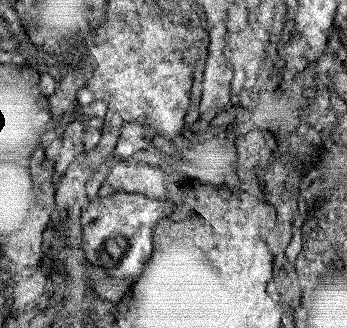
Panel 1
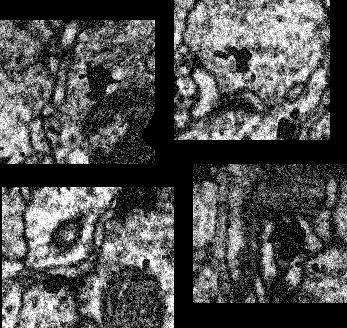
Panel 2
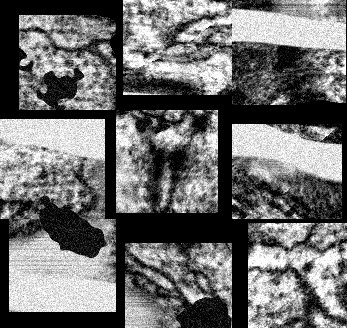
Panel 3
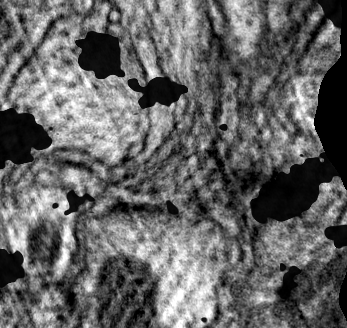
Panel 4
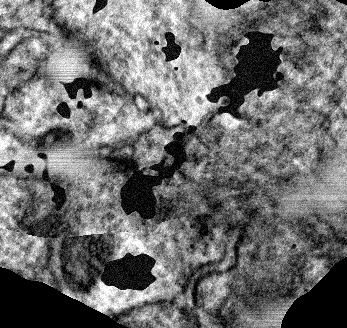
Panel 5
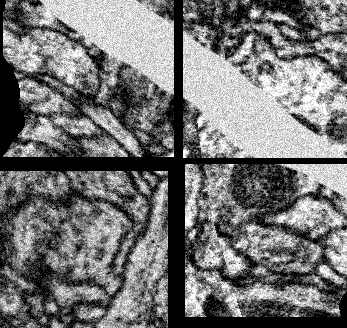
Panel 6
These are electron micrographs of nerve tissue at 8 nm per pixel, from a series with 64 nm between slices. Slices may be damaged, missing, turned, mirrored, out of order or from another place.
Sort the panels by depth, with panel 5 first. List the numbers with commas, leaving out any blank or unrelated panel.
5, 3, 2, 4, 1, 6

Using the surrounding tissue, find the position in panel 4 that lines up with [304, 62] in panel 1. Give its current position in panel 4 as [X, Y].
[237, 79]

